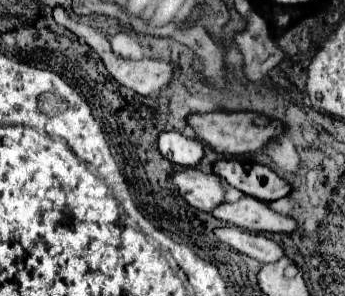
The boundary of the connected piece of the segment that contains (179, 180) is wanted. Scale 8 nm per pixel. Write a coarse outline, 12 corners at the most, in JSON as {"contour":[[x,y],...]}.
{"contour":[[196,167],[172,173],[190,207],[208,213],[222,203],[220,177]]}

